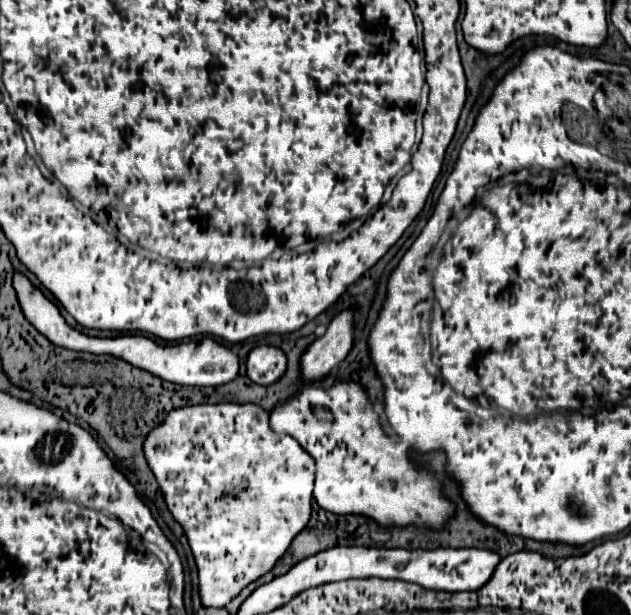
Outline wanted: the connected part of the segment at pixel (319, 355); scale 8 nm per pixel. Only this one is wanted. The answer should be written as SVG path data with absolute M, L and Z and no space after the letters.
M342 310L330 322L326 334L316 338L302 356L302 376L304 382L318 380L326 376L334 366L338 366L354 344L354 310Z

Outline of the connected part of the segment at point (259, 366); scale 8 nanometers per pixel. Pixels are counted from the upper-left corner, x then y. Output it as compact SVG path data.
M256 346L246 358L246 374L260 386L274 384L286 370L286 356L274 346Z

